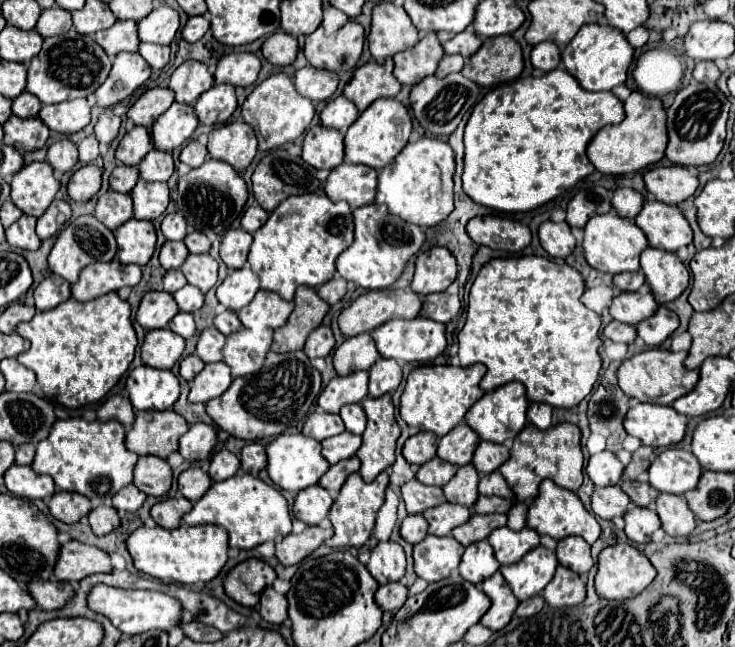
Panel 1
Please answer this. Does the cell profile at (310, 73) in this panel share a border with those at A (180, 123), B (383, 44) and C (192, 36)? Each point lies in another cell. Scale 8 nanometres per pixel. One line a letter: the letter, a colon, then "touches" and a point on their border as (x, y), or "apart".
A: apart
B: apart
C: apart

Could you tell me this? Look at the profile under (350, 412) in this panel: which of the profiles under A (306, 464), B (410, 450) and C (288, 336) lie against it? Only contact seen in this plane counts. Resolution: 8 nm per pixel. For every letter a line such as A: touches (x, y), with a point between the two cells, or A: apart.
A: apart
B: apart
C: apart

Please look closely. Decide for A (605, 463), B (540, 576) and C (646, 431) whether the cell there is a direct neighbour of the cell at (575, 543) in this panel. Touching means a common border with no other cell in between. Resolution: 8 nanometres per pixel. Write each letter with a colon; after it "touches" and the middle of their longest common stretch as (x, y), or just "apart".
A: apart
B: touches (556, 557)
C: apart

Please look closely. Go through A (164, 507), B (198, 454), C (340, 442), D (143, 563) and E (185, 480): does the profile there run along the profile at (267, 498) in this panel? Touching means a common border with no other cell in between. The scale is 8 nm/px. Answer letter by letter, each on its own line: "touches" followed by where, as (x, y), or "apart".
A: touches (187, 512)
B: apart
C: apart
D: touches (211, 524)
E: touches (203, 494)

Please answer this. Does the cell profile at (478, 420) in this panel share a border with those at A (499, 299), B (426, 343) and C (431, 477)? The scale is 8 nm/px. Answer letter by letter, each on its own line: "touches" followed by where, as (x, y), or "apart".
A: touches (510, 382)
B: apart
C: apart

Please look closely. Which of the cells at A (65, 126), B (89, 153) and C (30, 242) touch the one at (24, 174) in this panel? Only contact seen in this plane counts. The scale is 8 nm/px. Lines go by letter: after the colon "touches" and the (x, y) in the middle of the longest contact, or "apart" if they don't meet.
A: apart
B: apart
C: touches (30, 215)

